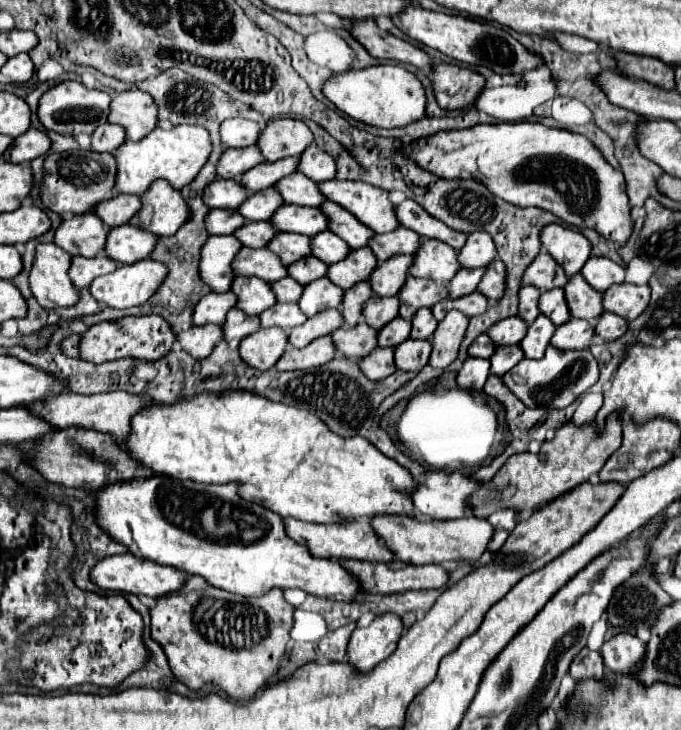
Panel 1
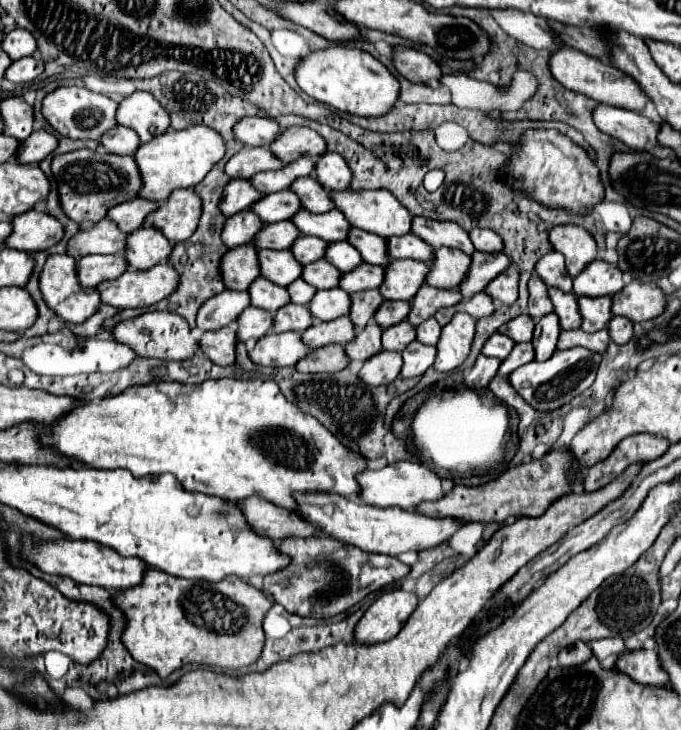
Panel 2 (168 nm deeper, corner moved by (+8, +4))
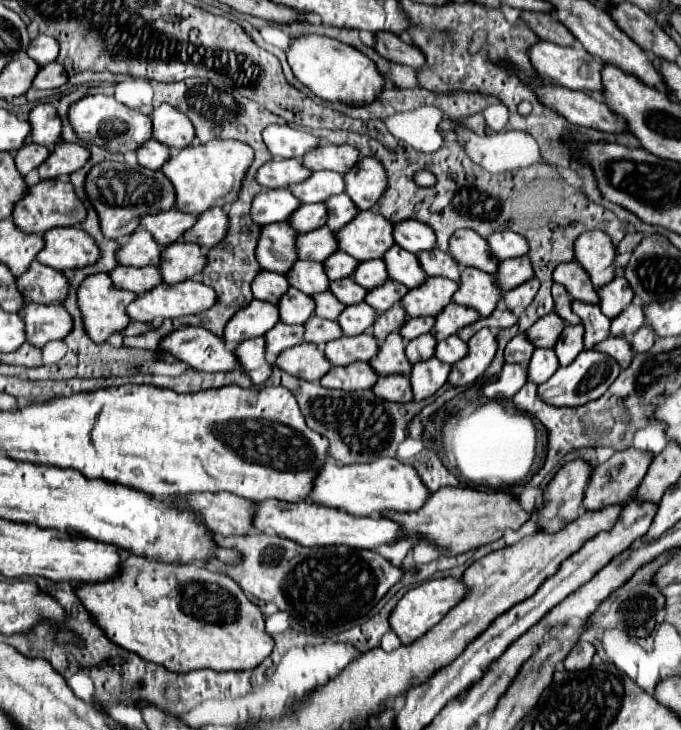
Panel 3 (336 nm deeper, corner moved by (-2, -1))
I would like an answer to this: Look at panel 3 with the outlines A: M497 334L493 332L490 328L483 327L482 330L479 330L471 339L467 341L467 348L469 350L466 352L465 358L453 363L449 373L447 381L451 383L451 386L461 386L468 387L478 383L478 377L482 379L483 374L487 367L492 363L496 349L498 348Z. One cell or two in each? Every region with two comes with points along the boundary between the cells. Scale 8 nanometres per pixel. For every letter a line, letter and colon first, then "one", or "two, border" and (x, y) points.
A: one

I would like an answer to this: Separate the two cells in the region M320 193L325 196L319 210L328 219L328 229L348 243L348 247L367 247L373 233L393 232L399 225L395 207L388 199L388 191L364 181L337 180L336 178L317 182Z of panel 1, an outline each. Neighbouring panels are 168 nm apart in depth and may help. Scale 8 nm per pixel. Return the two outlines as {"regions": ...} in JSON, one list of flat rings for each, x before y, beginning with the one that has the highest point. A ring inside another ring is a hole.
{"regions":[[[332,178,317,182,317,185,325,199,346,208,373,233,393,232,399,225,387,190,366,180,352,182]],[[325,199,321,202,319,210,328,219,328,229,336,233,339,238,343,238,350,249,367,247,369,238,373,236,372,229,368,229,368,226,359,222,346,208]]]}

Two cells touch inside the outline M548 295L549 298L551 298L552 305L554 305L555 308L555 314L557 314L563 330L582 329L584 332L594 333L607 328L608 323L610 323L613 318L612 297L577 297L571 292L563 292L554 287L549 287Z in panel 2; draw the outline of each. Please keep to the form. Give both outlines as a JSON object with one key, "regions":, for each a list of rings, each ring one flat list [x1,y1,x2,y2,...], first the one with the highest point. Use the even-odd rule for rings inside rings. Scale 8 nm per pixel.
{"regions":[[[549,287,548,295,563,330,581,329,583,318,578,306,577,296,554,287]],[[577,297,577,299,583,318,581,329,584,332,594,333,608,327,608,323,613,318,612,297]]]}

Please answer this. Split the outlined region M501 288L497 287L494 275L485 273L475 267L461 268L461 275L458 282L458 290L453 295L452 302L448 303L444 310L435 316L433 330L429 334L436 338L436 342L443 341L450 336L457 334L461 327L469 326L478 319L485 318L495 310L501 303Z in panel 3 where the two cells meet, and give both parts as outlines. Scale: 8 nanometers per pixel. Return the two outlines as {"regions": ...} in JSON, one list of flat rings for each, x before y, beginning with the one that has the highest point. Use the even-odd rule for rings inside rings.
{"regions":[[[475,267,461,268,458,290,452,302,471,307,485,318,501,303,501,288,497,287,494,275,485,273]],[[448,303,444,310,435,316,433,330,429,334,436,338,436,342,443,341,450,336,457,334,461,327,469,326,481,319,478,311,471,310,471,307]]]}

